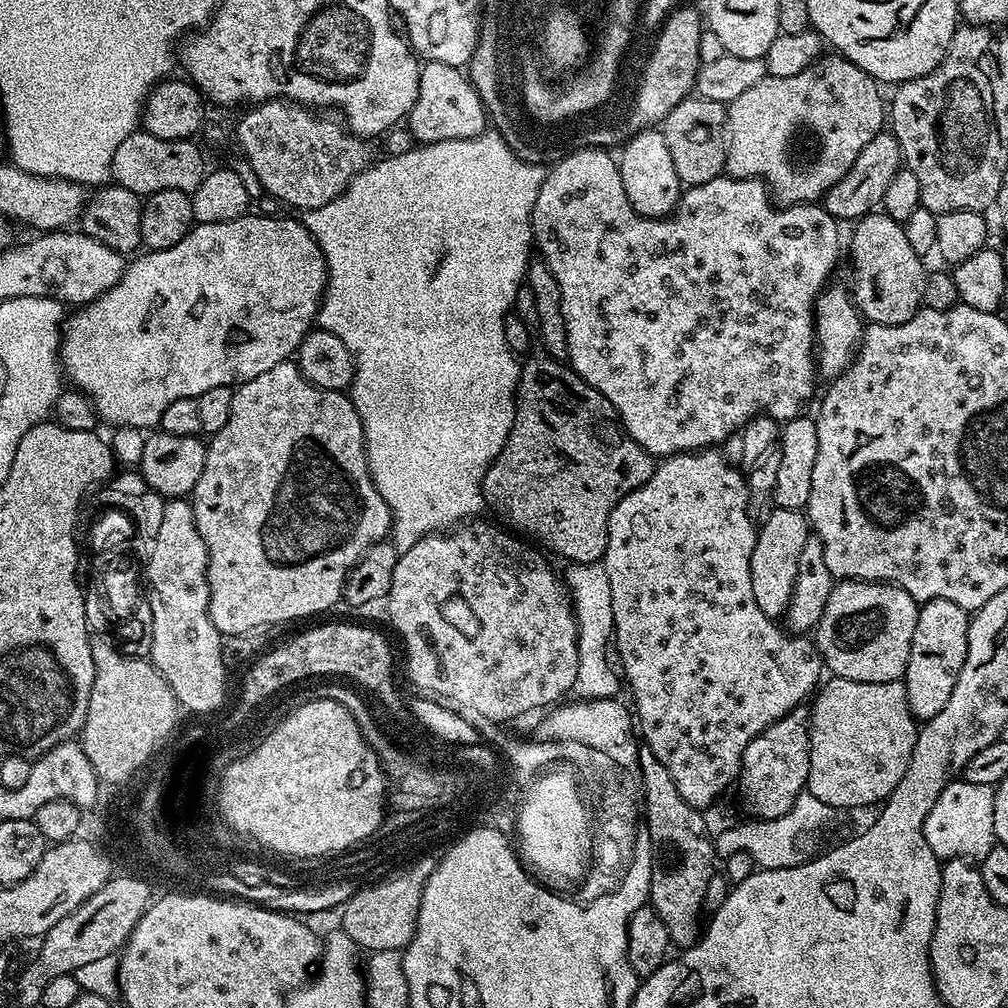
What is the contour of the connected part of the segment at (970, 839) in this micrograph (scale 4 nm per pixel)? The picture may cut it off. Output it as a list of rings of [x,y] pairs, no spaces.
[[[958,778],[944,788],[923,824],[923,837],[936,857],[978,862],[993,849],[998,842],[994,834],[994,792],[991,785],[972,783],[967,778]]]

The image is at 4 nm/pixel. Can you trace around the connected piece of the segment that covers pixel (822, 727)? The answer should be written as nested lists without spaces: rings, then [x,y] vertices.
[[[825,679],[811,701],[808,717],[808,792],[837,810],[879,805],[902,782],[914,754],[917,731],[918,721],[908,705],[903,679],[894,682]]]

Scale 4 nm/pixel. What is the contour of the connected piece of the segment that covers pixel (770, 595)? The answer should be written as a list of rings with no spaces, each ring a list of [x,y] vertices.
[[[775,507],[770,518],[759,525],[754,554],[750,558],[750,582],[754,586],[754,602],[758,602],[762,614],[780,618],[787,613],[798,574],[798,554],[802,554],[809,535],[810,525],[803,511]]]

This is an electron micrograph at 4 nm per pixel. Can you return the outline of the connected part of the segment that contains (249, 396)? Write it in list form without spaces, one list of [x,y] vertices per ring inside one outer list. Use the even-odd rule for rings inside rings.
[[[292,360],[278,362],[278,366],[250,378],[250,382],[239,385],[232,393],[230,418],[222,430],[211,433],[206,444],[206,466],[202,466],[202,478],[190,493],[190,503],[198,534],[206,542],[208,551],[208,616],[219,630],[221,637],[242,634],[242,630],[254,630],[254,626],[277,626],[287,620],[300,620],[315,612],[324,612],[336,603],[341,603],[344,582],[349,572],[372,547],[387,541],[392,530],[392,511],[386,506],[382,494],[372,481],[368,469],[368,455],[364,449],[364,431],[358,410],[354,410],[351,395],[314,386],[300,373],[300,368]]]

